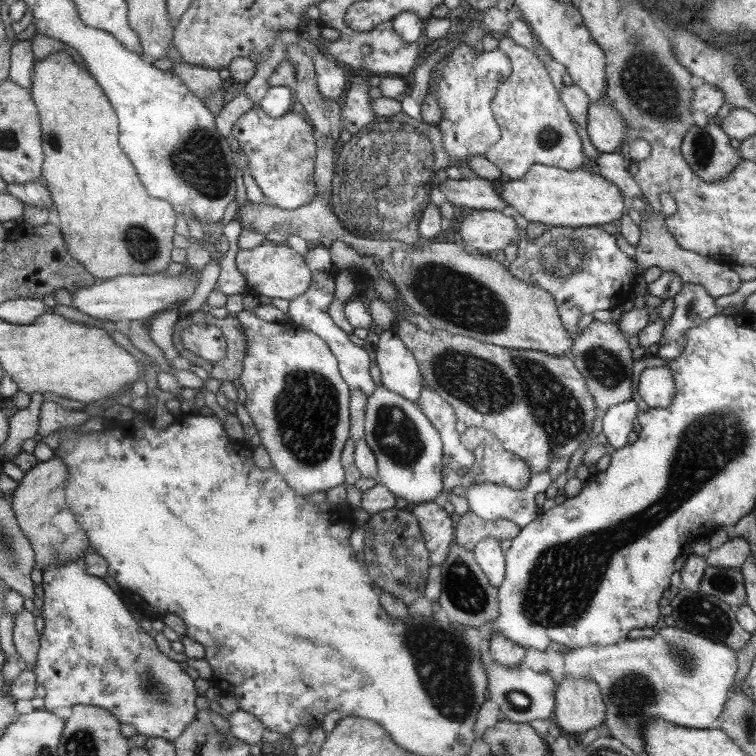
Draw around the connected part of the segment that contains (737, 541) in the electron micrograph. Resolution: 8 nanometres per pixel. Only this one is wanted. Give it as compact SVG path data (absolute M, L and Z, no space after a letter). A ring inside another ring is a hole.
M735 537L706 554L704 560L707 566L741 569L748 556L750 551L747 541L743 537Z

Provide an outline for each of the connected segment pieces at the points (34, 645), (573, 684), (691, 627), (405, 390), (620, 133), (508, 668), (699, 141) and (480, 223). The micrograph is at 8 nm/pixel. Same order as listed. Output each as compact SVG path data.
M29 607L18 610L12 616L12 643L17 654L22 658L27 669L32 670L38 651L39 639L33 618L35 612Z
M588 676L581 680L562 678L556 691L553 716L562 734L583 735L591 728L599 728L606 706L603 706L600 688Z
M681 587L677 595L670 600L671 618L675 618L675 626L685 632L698 634L713 642L727 645L739 653L740 648L749 640L750 634L745 632L736 621L735 609L718 598L703 592L691 592Z
M389 329L383 330L372 356L380 370L380 382L390 391L399 393L414 403L424 386L419 365L404 341Z
M606 99L587 107L586 132L589 142L598 152L616 154L623 142L634 141L626 134L624 120L612 107L612 102Z
M493 661L485 665L485 676L488 677L488 699L499 706L507 721L529 723L531 720L549 718L553 710L553 682L548 674L537 674L520 662L514 665L502 665Z
M714 123L689 128L680 144L680 152L689 168L711 184L724 180L741 159L729 145L728 135Z
M474 210L463 218L459 228L463 244L472 246L485 256L518 242L517 226L513 218L499 211Z

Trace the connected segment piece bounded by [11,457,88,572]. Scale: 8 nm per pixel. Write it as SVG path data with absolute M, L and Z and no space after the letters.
M52 457L46 462L36 463L33 468L26 472L11 496L11 510L15 513L21 532L32 544L34 564L37 565L37 568L39 568L41 572L43 572L47 566L61 566L61 564L65 564L65 562L76 562L76 558L83 556L83 552L85 552L85 548L88 546L88 536L85 536L83 529L79 528L75 533L65 535L53 525L53 514L60 512L67 505L64 491L65 477L67 477L67 468L65 468L65 465L59 458Z

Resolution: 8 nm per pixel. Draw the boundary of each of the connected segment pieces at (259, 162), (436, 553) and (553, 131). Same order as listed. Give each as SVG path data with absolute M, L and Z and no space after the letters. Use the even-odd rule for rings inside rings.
M252 107L237 117L229 135L237 140L238 146L247 157L248 173L265 196L264 200L285 210L295 210L312 202L313 194L315 194L315 188L313 188L313 160L316 160L316 142L313 138L314 134L311 134L311 128L303 120L302 114L293 114L293 111L291 111L291 114L285 113L280 117L270 117L260 107Z
M437 501L417 504L411 513L420 526L430 565L440 566L446 560L447 548L453 540L451 518L437 506Z
M508 37L498 38L498 49L508 56L511 70L519 76L521 72L521 84L505 84L505 90L499 90L499 98L495 100L495 110L492 110L494 119L500 128L500 140L491 148L488 148L483 156L500 169L507 178L511 180L521 178L532 164L553 165L554 167L565 169L566 171L576 170L583 162L583 150L581 150L581 140L571 124L571 117L567 114L565 106L561 105L561 100L557 98L557 90L553 88L547 70L541 66L542 62L529 50L523 50L521 45Z

